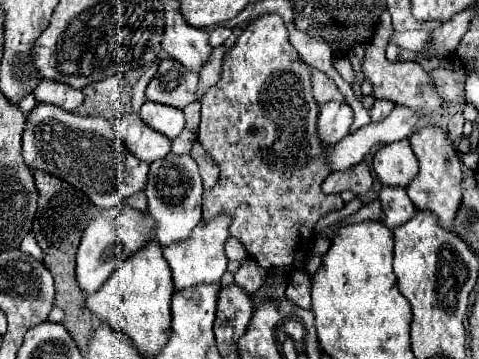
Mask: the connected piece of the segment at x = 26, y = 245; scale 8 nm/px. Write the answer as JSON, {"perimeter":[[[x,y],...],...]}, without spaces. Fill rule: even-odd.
{"perimeter":[[[27,233],[27,237],[23,237],[23,243],[21,243],[21,247],[25,249],[25,253],[29,251],[33,257],[35,257],[38,261],[43,262],[43,252],[42,249],[37,245],[37,241],[35,241],[35,237],[31,235],[31,233]]]}

